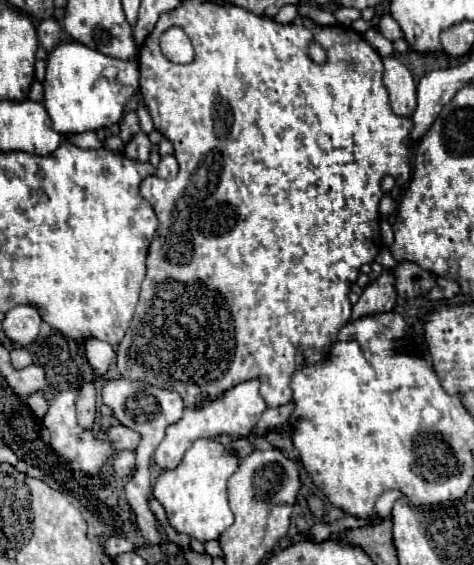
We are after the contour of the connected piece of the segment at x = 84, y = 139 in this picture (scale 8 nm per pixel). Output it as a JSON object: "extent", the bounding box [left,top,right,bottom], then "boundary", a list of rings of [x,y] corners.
{"extent":[70,132,102,148],"boundary":[[[94,132],[74,134],[74,136],[70,136],[70,142],[74,142],[76,146],[82,146],[82,148],[100,148],[102,146],[102,142],[98,140],[98,136]]]}

